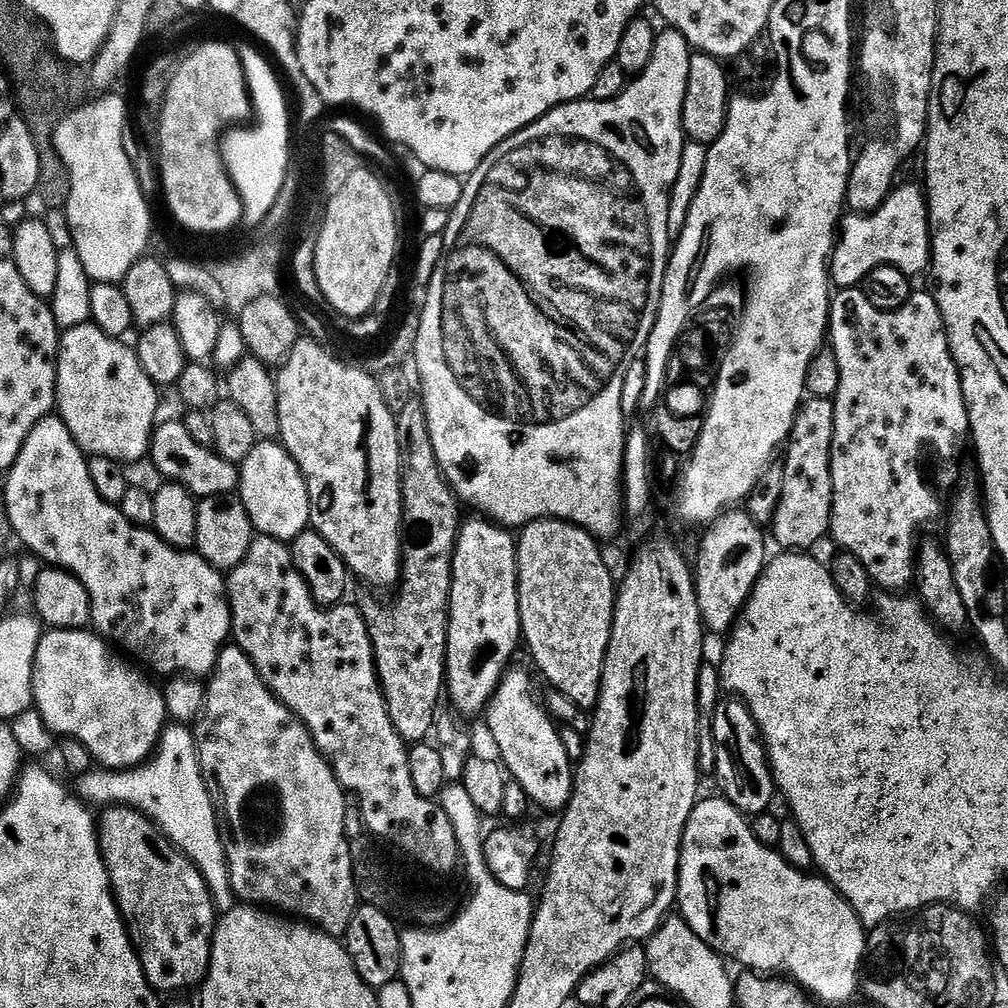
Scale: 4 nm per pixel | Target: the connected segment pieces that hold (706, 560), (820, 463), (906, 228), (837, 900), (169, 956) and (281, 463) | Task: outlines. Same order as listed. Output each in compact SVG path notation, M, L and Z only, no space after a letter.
M744 510L726 511L707 525L696 560L694 556L698 610L709 633L731 633L732 625L740 619L758 578L764 573L764 565L770 559L765 529L764 532L760 529L759 522L750 513L740 511Z
M816 396L805 399L800 405L800 413L796 416L796 427L793 428L790 437L790 443L787 445L786 453L788 457L784 460L784 481L780 484L780 501L776 504L776 513L772 516L772 532L770 528L770 536L773 541L777 540L784 550L812 550L812 547L819 542L823 536L827 537L832 530L832 503L834 502L834 482L832 481L832 443L834 442L834 403L824 396Z
M897 183L885 200L875 205L873 212L860 212L857 216L845 215L840 221L836 249L830 261L830 280L837 289L863 285L878 266L892 265L910 278L917 278L929 271L932 263L932 225L928 219L926 192L919 183Z
M723 798L715 799L701 799L694 806L694 810L686 822L684 841L680 847L679 915L688 923L690 930L694 930L694 934L698 934L698 938L702 938L702 942L709 944L715 952L719 952L729 961L737 960L742 966L741 969L751 970L757 974L779 974L781 977L794 980L813 997L819 998L821 1001L824 999L828 1004L850 1003L855 998L856 992L858 996L862 988L862 969L868 951L866 925L860 921L858 914L850 906L850 902L846 902L846 898L841 892L833 884L828 883L823 875L811 876L813 874L811 871L796 868L785 856L780 855L776 848L768 848L754 836L749 817L737 810L730 801Z
M108 806L103 809L104 817L101 815L98 820L98 831L100 833L100 849L104 852L104 861L108 867L108 873L112 879L112 893L116 896L116 905L120 908L120 915L124 917L124 925L128 928L128 934L132 938L132 944L140 954L140 961L144 963L144 973L151 982L157 993L176 992L172 994L184 994L187 988L195 989L203 985L205 976L208 975L210 958L212 957L212 936L216 933L216 922L218 913L216 904L212 901L212 891L202 878L202 874L196 865L168 839L168 835L155 824L148 816L144 816L136 808L125 808L123 806Z
M261 439L239 465L240 486L238 495L250 514L253 529L261 536L291 542L310 524L310 498L300 468L284 445L276 440Z

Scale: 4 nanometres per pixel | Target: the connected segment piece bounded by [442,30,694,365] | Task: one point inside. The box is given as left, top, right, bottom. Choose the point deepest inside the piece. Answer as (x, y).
(584, 223)

